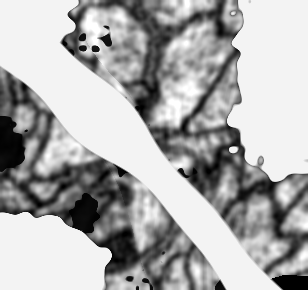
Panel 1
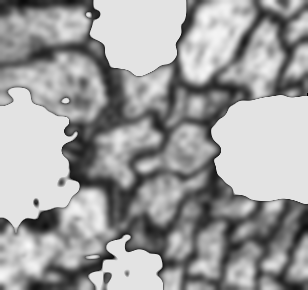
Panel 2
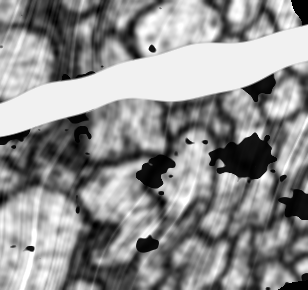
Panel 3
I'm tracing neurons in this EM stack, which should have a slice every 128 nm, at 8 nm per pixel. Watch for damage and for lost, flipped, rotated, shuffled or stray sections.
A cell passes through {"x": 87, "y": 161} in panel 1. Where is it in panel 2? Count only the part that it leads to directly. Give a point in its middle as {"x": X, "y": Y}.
{"x": 65, "y": 92}

